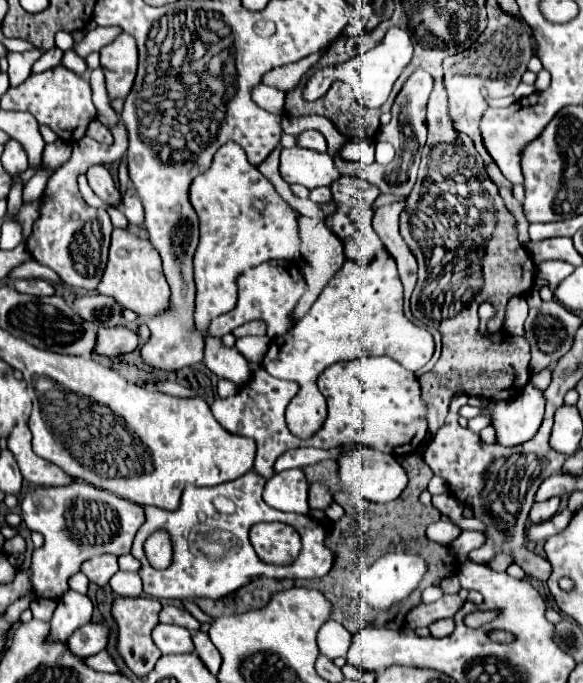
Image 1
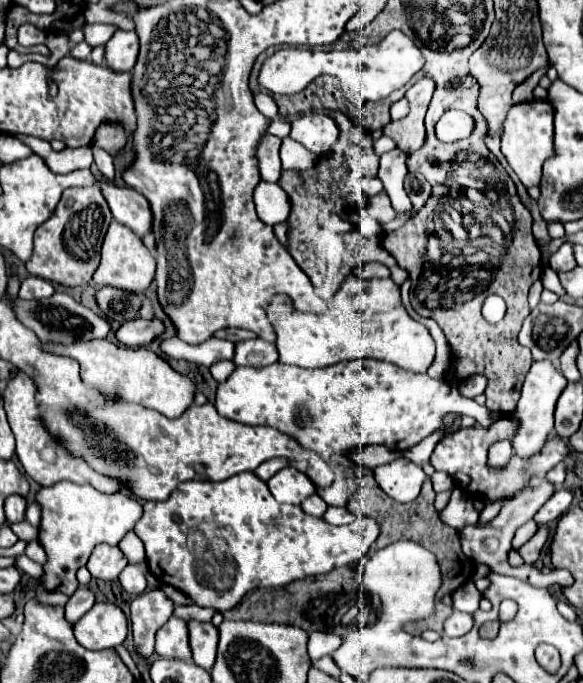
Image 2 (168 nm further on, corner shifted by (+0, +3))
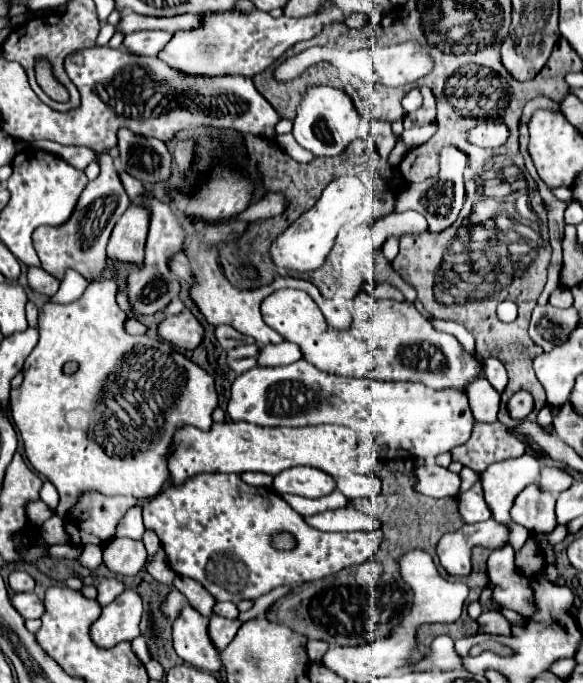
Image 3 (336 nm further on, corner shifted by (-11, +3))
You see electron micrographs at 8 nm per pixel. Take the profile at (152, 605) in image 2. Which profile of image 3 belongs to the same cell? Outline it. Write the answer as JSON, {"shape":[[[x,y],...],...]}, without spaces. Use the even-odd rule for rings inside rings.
{"shape":[[[172,589],[172,593],[168,595],[168,599],[166,599],[164,605],[162,605],[162,609],[164,609],[164,613],[168,615],[170,621],[174,621],[174,619],[178,617],[178,613],[180,613],[180,609],[182,609],[182,605],[184,605],[182,601],[184,601],[182,593],[178,593],[176,589]]]}

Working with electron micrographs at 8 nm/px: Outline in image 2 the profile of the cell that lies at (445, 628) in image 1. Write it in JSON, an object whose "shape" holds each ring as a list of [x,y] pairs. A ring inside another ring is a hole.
{"shape":[[[451,613],[447,619],[445,619],[445,625],[443,625],[443,635],[445,637],[461,637],[465,633],[469,633],[473,627],[473,617],[469,613]]]}

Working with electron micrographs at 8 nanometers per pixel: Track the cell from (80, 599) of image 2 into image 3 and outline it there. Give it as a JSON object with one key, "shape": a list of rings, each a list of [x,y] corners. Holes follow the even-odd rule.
{"shape":[[[96,577],[96,579],[98,579],[98,603],[102,607],[112,603],[112,599],[116,599],[126,589],[124,583],[116,577]]]}

